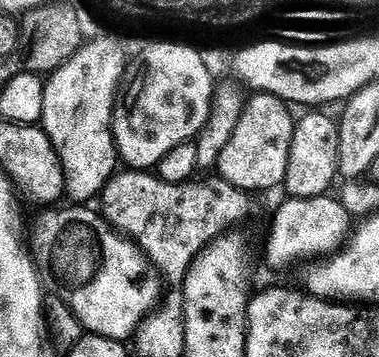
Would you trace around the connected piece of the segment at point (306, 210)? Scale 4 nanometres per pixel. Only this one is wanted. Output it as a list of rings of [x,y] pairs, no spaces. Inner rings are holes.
[[[334,196],[287,199],[284,202],[275,213],[275,222],[271,225],[271,238],[267,241],[267,261],[273,268],[287,269],[298,261],[307,261],[310,257],[321,256],[322,253],[334,254],[348,240],[353,229],[353,218]]]

